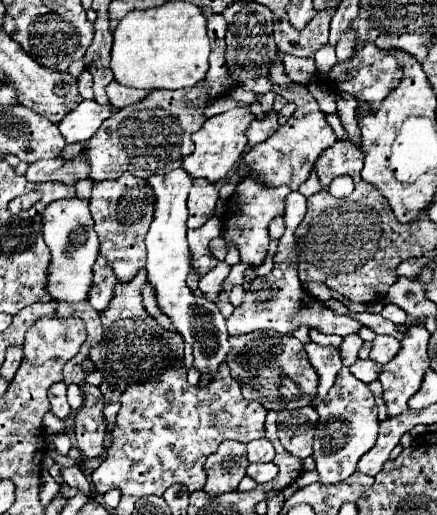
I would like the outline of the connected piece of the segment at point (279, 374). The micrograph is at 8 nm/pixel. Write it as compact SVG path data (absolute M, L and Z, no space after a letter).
M252 332L240 338L230 338L230 352L228 352L228 366L232 372L232 378L236 378L242 386L242 396L246 400L260 402L266 410L294 410L312 404L312 398L316 396L318 388L318 374L312 368L308 354L304 346L294 336L280 336L276 332Z

